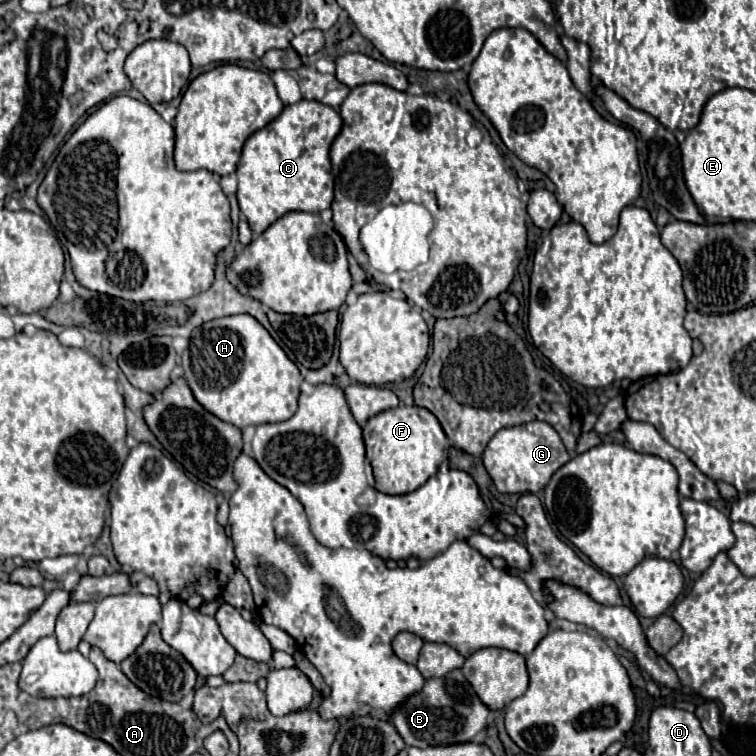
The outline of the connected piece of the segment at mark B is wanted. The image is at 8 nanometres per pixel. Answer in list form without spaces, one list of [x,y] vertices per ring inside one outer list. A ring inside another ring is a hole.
[[[452,670],[442,678],[426,680],[422,692],[410,696],[404,704],[400,704],[400,708],[392,716],[392,724],[408,746],[450,746],[472,742],[480,732],[484,732],[488,728],[488,714],[488,706],[472,690],[462,670]]]

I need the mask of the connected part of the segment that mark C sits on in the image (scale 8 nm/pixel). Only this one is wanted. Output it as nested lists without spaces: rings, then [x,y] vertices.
[[[300,100],[296,104],[290,104],[282,110],[282,114],[272,120],[268,126],[252,134],[242,150],[240,162],[238,162],[238,204],[244,216],[248,218],[248,224],[256,236],[260,236],[270,224],[274,224],[278,218],[282,218],[286,212],[302,210],[302,212],[322,212],[330,208],[332,204],[332,192],[334,192],[334,178],[330,172],[330,146],[334,138],[342,130],[342,118],[340,114],[316,100]]]

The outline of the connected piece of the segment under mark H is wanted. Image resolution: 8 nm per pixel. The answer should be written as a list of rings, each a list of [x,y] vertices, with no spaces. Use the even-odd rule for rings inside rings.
[[[238,314],[238,316],[226,316],[216,318],[192,332],[190,346],[182,354],[182,366],[184,366],[184,378],[194,394],[194,398],[216,418],[230,422],[238,428],[244,426],[258,426],[266,422],[284,422],[292,418],[292,414],[298,408],[298,394],[302,384],[302,374],[296,368],[296,364],[286,356],[286,352],[274,342],[274,338],[268,334],[268,330],[252,316]]]

